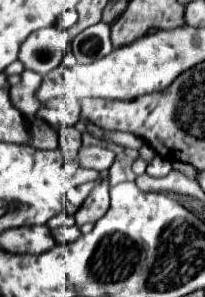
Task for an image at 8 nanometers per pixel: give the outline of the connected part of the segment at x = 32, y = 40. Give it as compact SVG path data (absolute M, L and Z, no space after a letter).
M55 26L35 30L27 36L19 50L19 60L27 70L47 74L57 68L69 48L69 32Z

